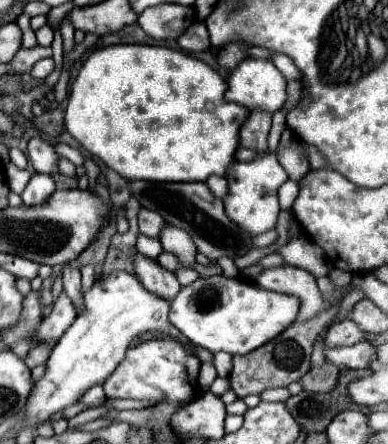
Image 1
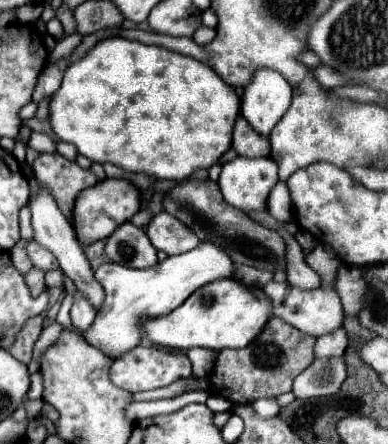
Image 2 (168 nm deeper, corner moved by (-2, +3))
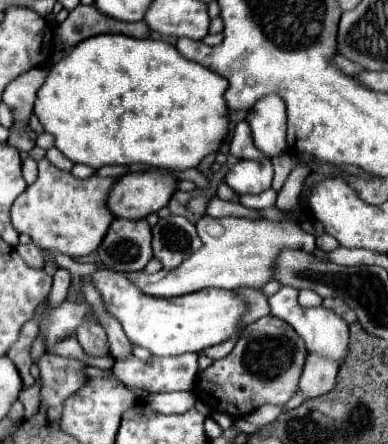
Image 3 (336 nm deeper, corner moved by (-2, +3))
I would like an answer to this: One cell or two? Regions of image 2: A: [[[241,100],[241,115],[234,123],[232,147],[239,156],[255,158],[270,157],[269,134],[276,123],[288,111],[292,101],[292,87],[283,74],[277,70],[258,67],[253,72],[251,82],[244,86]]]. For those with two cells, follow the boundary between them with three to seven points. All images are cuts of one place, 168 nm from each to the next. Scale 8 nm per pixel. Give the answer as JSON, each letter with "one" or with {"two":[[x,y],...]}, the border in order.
{"A":{"two":[[240,115],[257,132],[268,137]]}}

